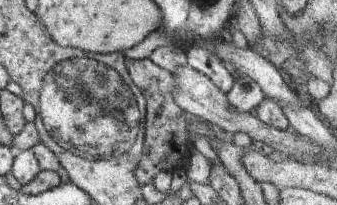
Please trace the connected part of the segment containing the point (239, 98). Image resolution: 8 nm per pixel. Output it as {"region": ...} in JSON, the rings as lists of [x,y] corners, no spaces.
{"region":[[[239,75],[234,81],[231,91],[226,93],[227,101],[237,112],[254,113],[258,105],[265,99],[260,85],[249,76]]]}

